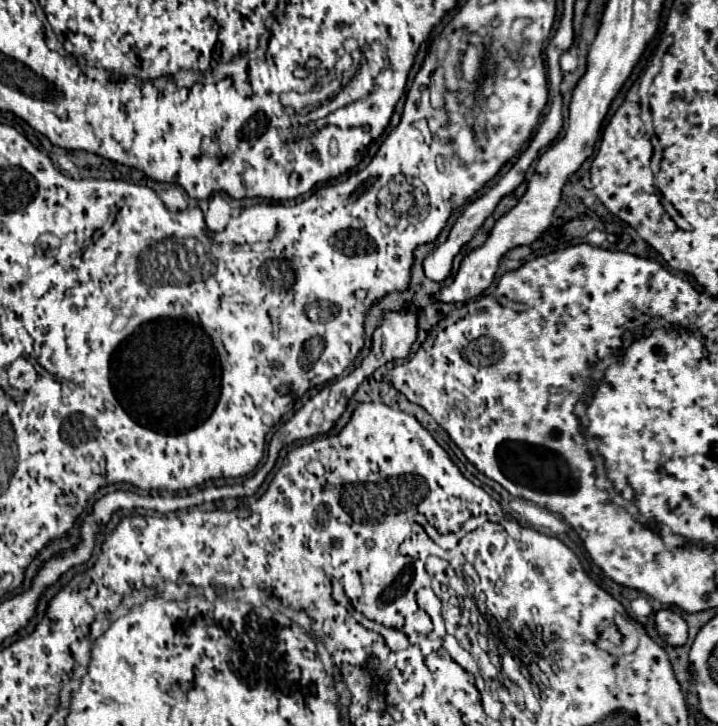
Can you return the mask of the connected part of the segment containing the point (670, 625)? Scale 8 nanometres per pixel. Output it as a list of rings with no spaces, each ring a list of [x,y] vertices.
[[[668,608],[656,612],[656,628],[664,636],[664,640],[672,646],[682,646],[688,640],[686,620]]]

